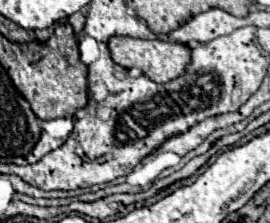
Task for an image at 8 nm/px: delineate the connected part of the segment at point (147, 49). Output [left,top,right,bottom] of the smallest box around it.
[108,37,190,83]

